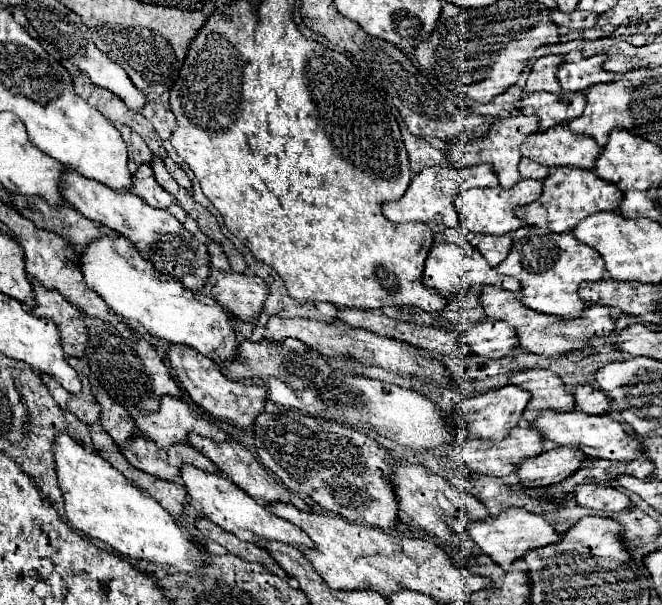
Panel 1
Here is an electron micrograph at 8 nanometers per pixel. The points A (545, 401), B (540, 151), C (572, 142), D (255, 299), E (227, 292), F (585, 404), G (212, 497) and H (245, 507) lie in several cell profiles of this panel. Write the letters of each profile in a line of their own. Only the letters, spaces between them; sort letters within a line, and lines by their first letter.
A
B C
D E
F
G H

